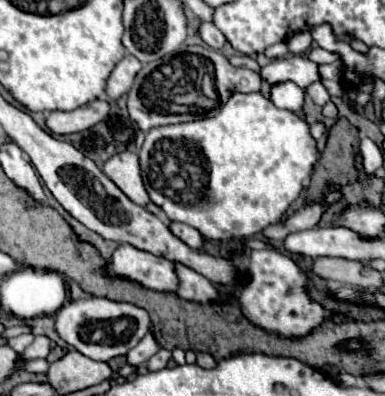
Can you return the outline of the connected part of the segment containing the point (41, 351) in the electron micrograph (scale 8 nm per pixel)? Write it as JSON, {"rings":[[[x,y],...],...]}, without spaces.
{"rings":[[[37,335],[33,345],[29,345],[25,349],[25,353],[21,353],[27,361],[31,359],[37,359],[37,357],[47,357],[49,355],[49,339],[45,335]]]}

